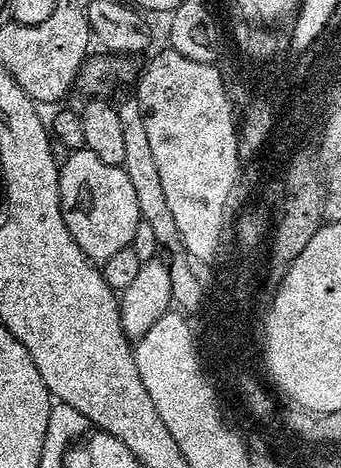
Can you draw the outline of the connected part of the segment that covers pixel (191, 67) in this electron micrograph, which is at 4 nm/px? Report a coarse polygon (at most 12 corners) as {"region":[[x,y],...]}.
{"region":[[165,49],[134,98],[185,251],[236,175],[219,66]]}

